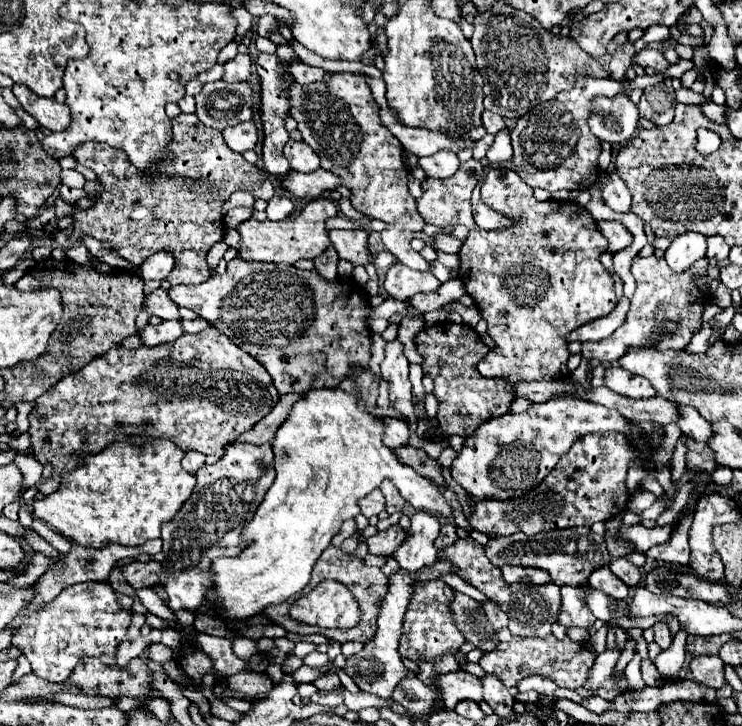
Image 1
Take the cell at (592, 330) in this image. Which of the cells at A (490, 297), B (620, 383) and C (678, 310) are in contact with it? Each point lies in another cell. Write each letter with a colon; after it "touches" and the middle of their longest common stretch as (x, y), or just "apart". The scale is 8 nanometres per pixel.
A: touches (589, 322)
B: apart
C: touches (614, 331)

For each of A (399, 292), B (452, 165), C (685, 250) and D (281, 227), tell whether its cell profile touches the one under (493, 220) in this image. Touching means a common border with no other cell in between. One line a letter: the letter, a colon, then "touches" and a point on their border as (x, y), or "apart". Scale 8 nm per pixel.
A: apart
B: apart
C: apart
D: apart

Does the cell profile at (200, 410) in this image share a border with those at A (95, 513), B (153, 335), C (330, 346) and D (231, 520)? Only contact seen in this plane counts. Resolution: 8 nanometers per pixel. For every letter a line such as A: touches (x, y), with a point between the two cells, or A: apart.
A: touches (109, 446)
B: touches (165, 342)
C: touches (248, 354)
D: touches (225, 447)

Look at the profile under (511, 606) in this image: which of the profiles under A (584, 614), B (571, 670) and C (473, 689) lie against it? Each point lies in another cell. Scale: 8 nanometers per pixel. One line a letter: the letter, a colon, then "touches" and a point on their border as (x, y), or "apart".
A: touches (560, 604)
B: touches (531, 637)
C: apart

